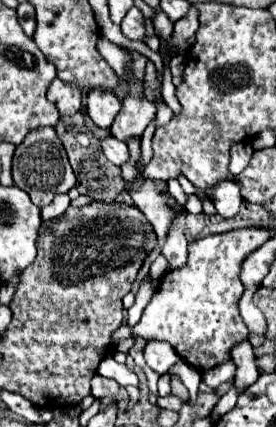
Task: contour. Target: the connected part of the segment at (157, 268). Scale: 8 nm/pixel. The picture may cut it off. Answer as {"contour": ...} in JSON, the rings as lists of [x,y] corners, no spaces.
{"contour":[[[159,255],[150,267],[151,277],[160,280],[167,272],[169,272],[169,264],[163,255]]]}

